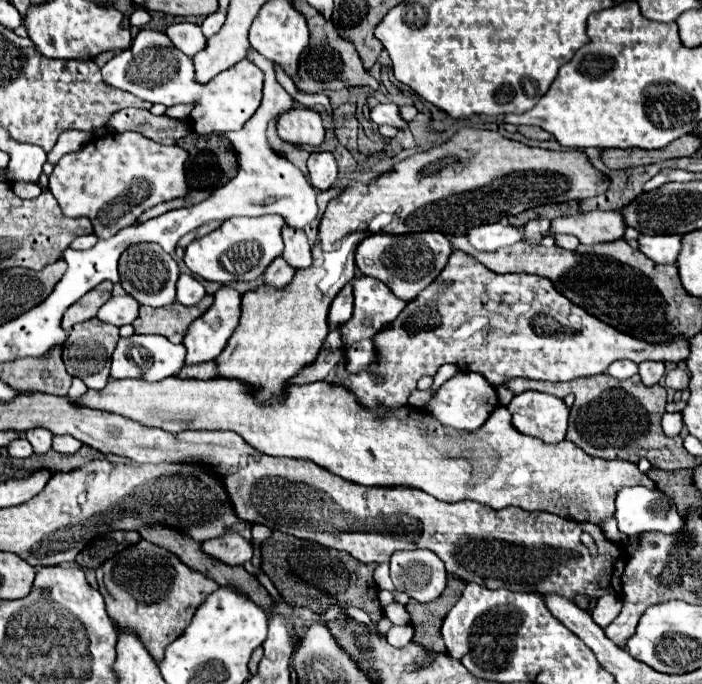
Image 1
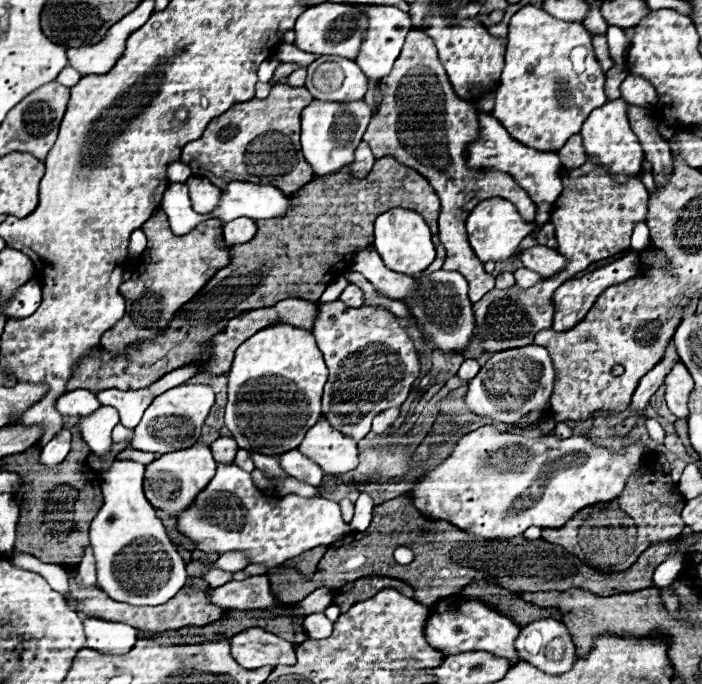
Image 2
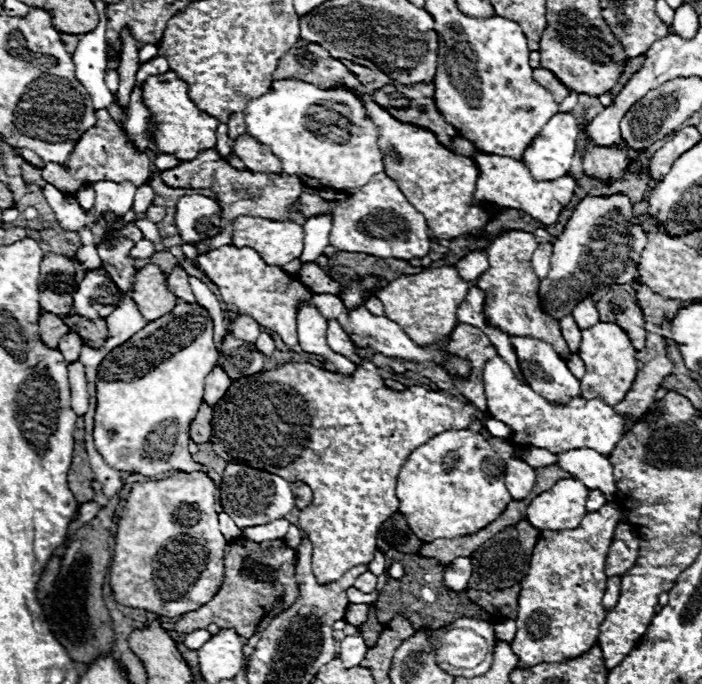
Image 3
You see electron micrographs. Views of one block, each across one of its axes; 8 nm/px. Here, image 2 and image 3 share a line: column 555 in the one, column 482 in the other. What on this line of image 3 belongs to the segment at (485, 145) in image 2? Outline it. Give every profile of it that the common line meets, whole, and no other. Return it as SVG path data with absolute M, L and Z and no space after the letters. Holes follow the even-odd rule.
M476 152L472 156L474 164L478 166L478 180L474 188L474 202L492 202L504 208L516 208L528 212L532 218L540 220L542 224L554 224L562 206L570 200L576 188L576 180L572 176L562 176L558 180L536 182L524 162L518 162L508 156L496 154L482 154Z

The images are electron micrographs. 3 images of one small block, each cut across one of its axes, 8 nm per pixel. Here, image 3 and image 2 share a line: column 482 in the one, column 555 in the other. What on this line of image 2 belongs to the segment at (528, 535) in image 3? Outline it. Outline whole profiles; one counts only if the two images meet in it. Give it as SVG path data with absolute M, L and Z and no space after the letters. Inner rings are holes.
M404 496L394 498L394 500L388 500L384 504L388 504L388 510L374 510L372 524L370 524L370 528L366 532L350 532L340 542L332 544L328 548L328 552L324 554L324 558L318 562L318 568L316 568L316 572L310 578L302 576L296 570L286 570L286 572L282 572L284 576L272 580L272 582L282 582L284 580L284 588L276 588L276 596L284 604L294 604L294 602L304 600L308 594L312 594L318 588L332 588L334 590L334 588L340 588L346 582L358 580L362 576L388 576L388 578L398 578L398 580L402 580L402 582L406 582L406 584L410 584L414 588L414 600L428 607L432 607L439 598L456 596L464 586L468 586L472 582L478 582L478 580L486 580L490 584L496 582L498 586L510 588L512 592L520 592L520 590L570 590L574 586L574 588L588 590L588 592L592 592L596 596L616 596L616 594L632 594L632 592L638 592L638 590L652 588L654 586L652 584L652 574L654 574L656 566L662 564L674 550L680 548L678 538L666 540L666 542L656 542L646 552L640 554L640 558L636 560L636 564L632 564L632 568L628 568L624 572L598 572L598 570L586 566L578 556L574 556L566 548L562 548L558 544L552 544L552 542L546 542L544 538L526 540L520 534L520 536L502 538L502 540L496 540L496 538L494 540L486 540L486 538L480 538L480 536L464 534L460 528L452 526L450 522L432 522L432 520L424 518L416 508L408 506L408 500ZM402 544L404 546L410 546L414 550L414 560L410 564L406 564L406 566L398 564L392 558L392 552L398 546L402 546Z

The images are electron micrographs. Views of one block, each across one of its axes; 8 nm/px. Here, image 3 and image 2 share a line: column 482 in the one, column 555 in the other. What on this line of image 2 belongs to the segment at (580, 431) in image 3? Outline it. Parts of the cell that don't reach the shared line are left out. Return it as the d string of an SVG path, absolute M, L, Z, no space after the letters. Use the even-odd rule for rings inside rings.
M530 344L524 348L512 348L496 352L470 380L466 392L466 408L482 418L494 418L502 424L516 426L526 414L534 410L546 410L556 384L556 368L546 348Z

